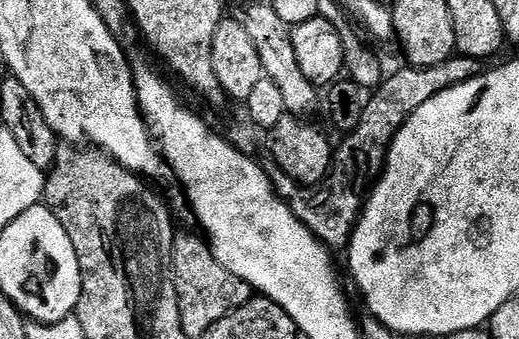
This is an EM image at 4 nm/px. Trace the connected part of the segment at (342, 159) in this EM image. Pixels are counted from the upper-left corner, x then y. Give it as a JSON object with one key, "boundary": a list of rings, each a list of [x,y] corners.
{"boundary":[[[454,55],[451,59],[447,59],[443,63],[435,63],[435,67],[423,67],[415,69],[412,67],[404,67],[405,69],[397,69],[393,74],[386,76],[381,84],[372,90],[369,102],[363,114],[363,119],[359,119],[359,127],[355,127],[345,136],[340,138],[339,144],[336,146],[333,155],[333,167],[324,181],[316,187],[306,187],[300,185],[295,179],[291,179],[278,165],[270,164],[267,172],[269,178],[273,180],[273,187],[277,190],[279,196],[289,204],[289,210],[296,215],[318,239],[332,251],[348,250],[349,241],[353,237],[353,227],[357,224],[357,219],[361,215],[363,208],[363,197],[357,192],[361,188],[372,186],[377,178],[381,176],[382,169],[385,168],[385,160],[389,154],[391,143],[395,139],[395,135],[403,127],[403,123],[407,123],[407,119],[415,111],[419,111],[419,107],[423,107],[423,103],[427,103],[427,99],[431,99],[435,95],[439,95],[439,91],[447,91],[451,87],[455,87],[459,83],[467,83],[471,79],[475,79],[483,72],[483,61],[479,57],[462,57]]]}

